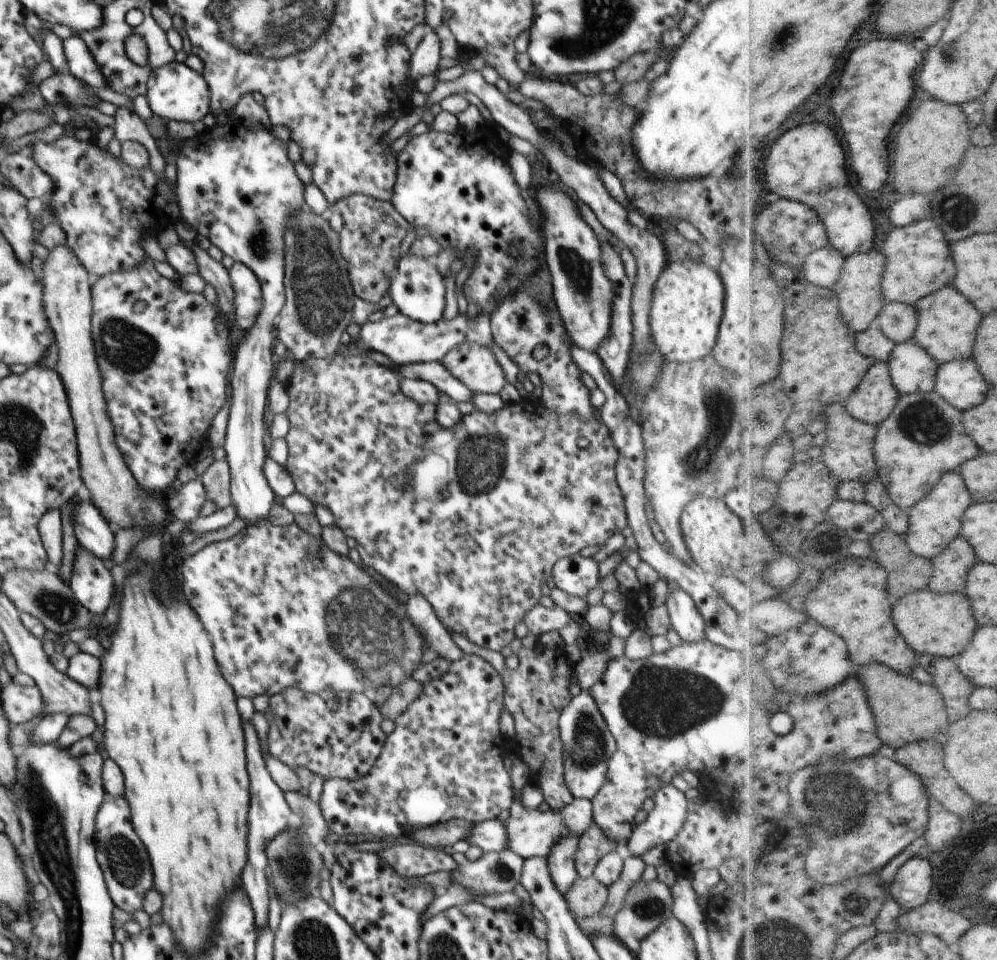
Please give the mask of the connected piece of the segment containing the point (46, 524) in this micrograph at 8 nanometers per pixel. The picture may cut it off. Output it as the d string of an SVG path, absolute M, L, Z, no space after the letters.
M49 510L40 519L39 533L46 549L49 561L61 569L62 564L62 516L60 510Z

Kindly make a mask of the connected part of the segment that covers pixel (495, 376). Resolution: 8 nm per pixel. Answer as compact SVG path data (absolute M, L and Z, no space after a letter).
M476 338L466 340L451 348L444 355L441 362L452 376L463 382L473 393L487 392L498 394L507 383L502 366L499 365L496 356L492 353L492 349L482 346Z

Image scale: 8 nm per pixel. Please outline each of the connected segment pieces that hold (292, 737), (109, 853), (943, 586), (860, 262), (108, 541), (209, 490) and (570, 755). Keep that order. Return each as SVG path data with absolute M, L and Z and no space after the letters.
M288 687L269 698L268 709L272 715L267 736L269 753L290 768L311 770L324 780L346 779L359 782L380 756L387 737L380 727L385 718L372 702L371 694L330 690L316 694Z
M106 794L96 815L95 844L97 861L103 870L105 883L115 906L130 914L142 909L145 894L152 888L152 868L148 852L132 828L130 808L124 798Z
M963 535L951 544L946 553L936 557L935 578L929 586L934 592L967 594L968 577L981 561L975 546Z
M872 250L847 257L847 264L843 270L843 277L834 290L840 295L841 311L844 320L859 335L871 329L883 310L887 308L887 299L883 289L883 280L887 274L888 257L883 251Z
M82 502L76 510L76 538L78 542L100 558L112 558L114 534L106 520L100 520L100 512L88 502Z
M227 460L214 461L207 469L200 477L206 491L207 500L215 502L218 509L232 504L231 474Z
M589 691L572 697L558 719L559 733L563 742L565 783L575 799L592 800L599 793L606 778L608 759L617 750L617 742L598 710Z

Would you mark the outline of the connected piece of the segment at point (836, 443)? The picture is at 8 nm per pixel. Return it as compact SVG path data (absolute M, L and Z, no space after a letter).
M836 403L828 410L828 440L823 447L821 459L827 462L831 471L843 482L862 481L865 485L880 478L877 465L876 445L879 426L857 419L844 403Z

